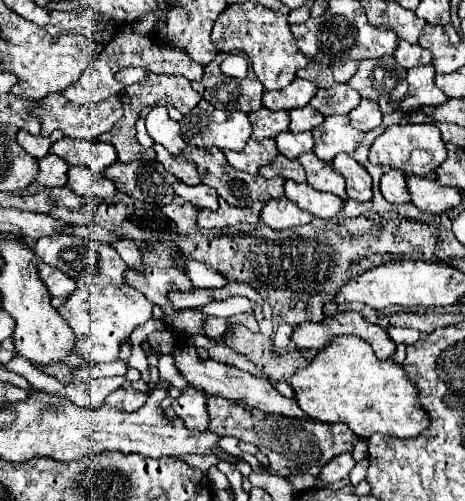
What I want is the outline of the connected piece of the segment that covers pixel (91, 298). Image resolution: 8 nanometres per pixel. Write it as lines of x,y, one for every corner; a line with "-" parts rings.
80,285
74,295
70,295
70,307
58,309
64,321
70,323
76,343
72,353
86,357
86,363
114,363
120,353
120,345
130,337
134,327
146,323
152,317
152,303
136,289
114,289
112,285
104,289
90,291
88,285

